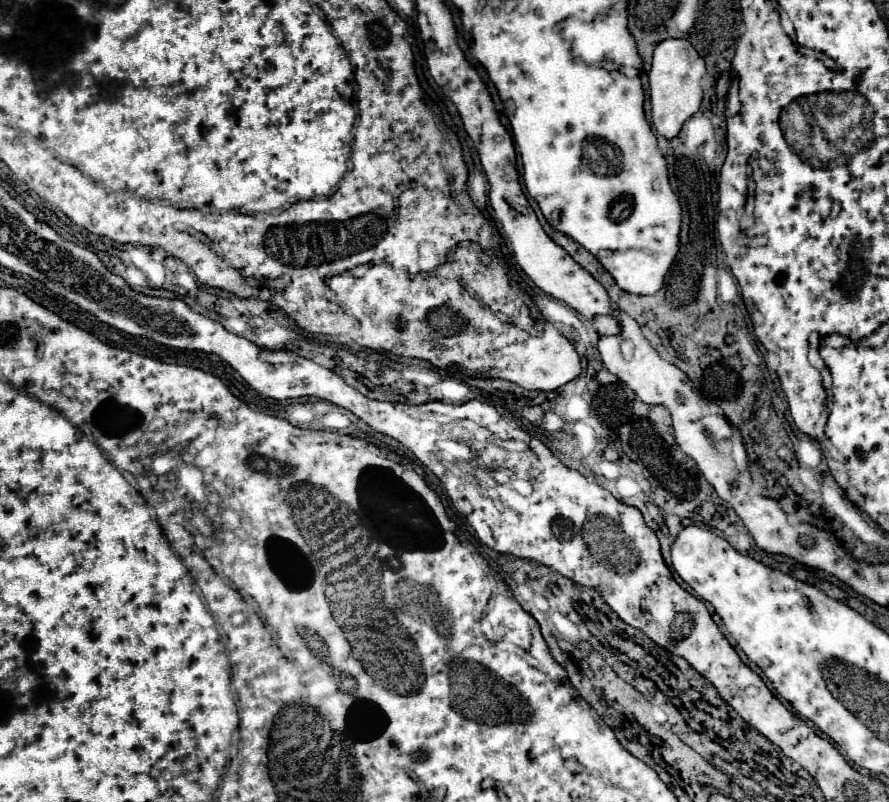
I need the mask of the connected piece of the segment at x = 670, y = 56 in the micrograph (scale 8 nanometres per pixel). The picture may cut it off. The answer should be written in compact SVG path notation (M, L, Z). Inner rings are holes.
M667 38L657 44L651 72L649 72L649 88L651 88L651 106L653 106L653 126L665 138L675 138L685 124L701 106L701 78L705 76L705 62L697 54L697 50L683 38Z

